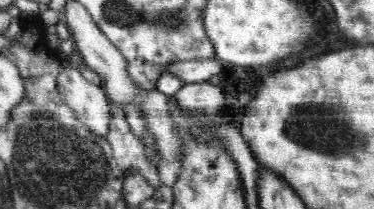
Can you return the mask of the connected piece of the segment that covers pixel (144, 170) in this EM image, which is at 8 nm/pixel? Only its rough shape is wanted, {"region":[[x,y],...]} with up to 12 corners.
{"region":[[108,99],[106,139],[122,175],[138,172],[159,188],[156,163],[145,155],[125,109]]}

